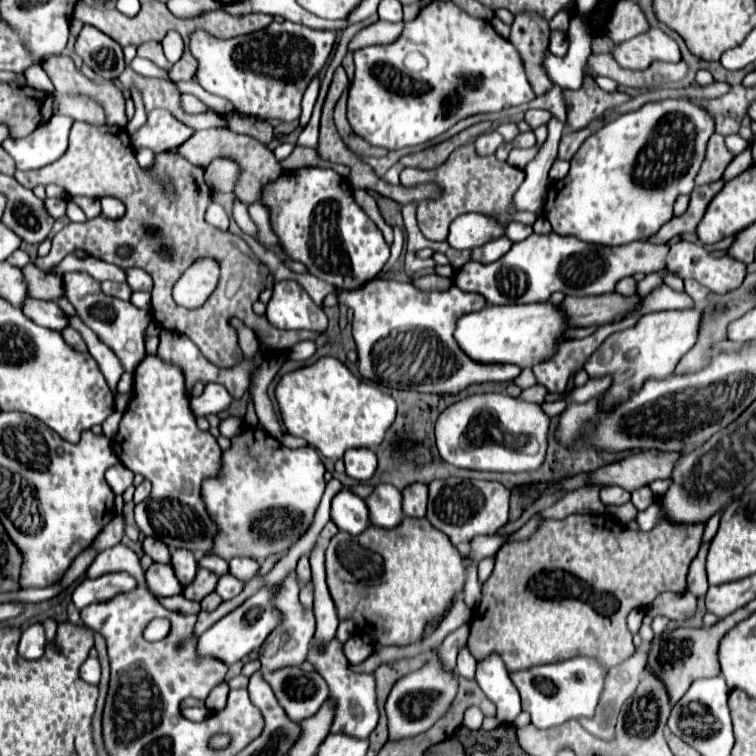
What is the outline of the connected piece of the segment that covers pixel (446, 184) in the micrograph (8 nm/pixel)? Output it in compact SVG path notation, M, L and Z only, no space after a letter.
M465 144L457 148L451 158L441 164L435 170L417 170L417 168L405 168L401 172L401 184L403 186L417 186L417 184L435 184L439 188L439 196L433 200L423 200L417 204L417 224L421 234L431 241L444 241L449 233L449 226L457 216L479 212L479 214L491 214L501 224L521 222L531 226L535 222L533 214L519 212L513 206L513 194L525 180L523 170L509 166L507 162L499 162L495 156L479 156L473 148L473 144Z

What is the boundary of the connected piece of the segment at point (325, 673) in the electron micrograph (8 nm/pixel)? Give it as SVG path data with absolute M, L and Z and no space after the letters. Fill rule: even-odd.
M333 638L329 644L313 642L309 648L307 660L313 664L313 668L323 676L323 680L329 686L329 698L333 700L333 726L331 732L343 732L357 738L367 738L379 720L377 710L377 690L375 690L375 676L365 672L353 672L349 660L343 654L343 644Z

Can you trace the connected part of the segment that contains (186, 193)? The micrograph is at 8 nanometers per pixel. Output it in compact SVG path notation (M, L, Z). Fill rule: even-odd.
M75 122L71 126L71 134L69 134L69 148L59 160L55 160L49 166L39 168L39 170L15 172L15 178L29 190L33 190L39 184L41 186L57 184L71 196L89 196L89 198L117 196L127 206L127 212L119 220L111 220L107 216L97 216L95 220L91 220L87 224L69 224L69 226L65 226L61 232L53 236L53 248L51 248L49 256L37 258L35 264L45 272L51 272L51 268L57 266L67 254L81 248L89 256L95 256L95 258L105 260L109 264L115 264L119 268L129 268L129 266L143 268L153 278L151 312L153 312L153 318L157 320L157 324L161 328L167 328L171 332L179 332L179 334L185 334L187 338L191 338L199 346L199 350L219 368L233 368L233 366L243 362L243 352L239 348L237 330L231 326L231 318L239 318L247 328L251 328L255 332L257 340L265 346L265 352L269 352L265 356L275 356L275 352L279 352L279 334L281 334L281 354L287 352L289 348L293 348L293 344L297 344L301 340L315 340L317 338L315 332L305 332L305 330L295 330L295 332L281 330L279 332L277 328L267 324L265 318L255 316L253 304L255 304L255 300L259 300L259 294L265 288L273 288L273 284L275 284L273 274L269 272L269 268L265 264L259 262L259 258L251 252L251 248L245 244L245 240L241 240L239 236L235 236L231 232L223 232L223 230L219 230L219 228L205 222L205 212L207 212L209 204L213 202L213 194L211 194L213 190L207 186L207 182L203 178L203 174L205 174L203 168L197 168L197 166L189 164L179 154L167 154L167 152L157 154L157 166L175 180L175 186L177 186L177 198L175 200L165 198L159 184L155 180L151 180L145 170L139 168L135 152L133 152L133 148L129 144L129 134L127 134L125 128L117 128L117 126L97 126L95 128L95 126L85 124L85 122ZM119 248L129 248L131 250L129 256L121 256ZM199 258L215 258L219 262L219 266L221 266L221 276L219 276L219 284L217 284L215 292L207 298L207 302L201 308L187 310L187 308L181 308L181 306L175 304L171 292L173 292L173 284L181 278L181 274Z

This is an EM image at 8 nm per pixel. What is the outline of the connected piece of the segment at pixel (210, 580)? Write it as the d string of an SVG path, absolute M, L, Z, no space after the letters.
M199 568L195 580L193 580L187 588L183 588L183 596L189 598L189 600L195 600L195 602L201 602L207 594L215 592L217 580L219 580L217 574L209 572L209 570L205 570L205 568Z

